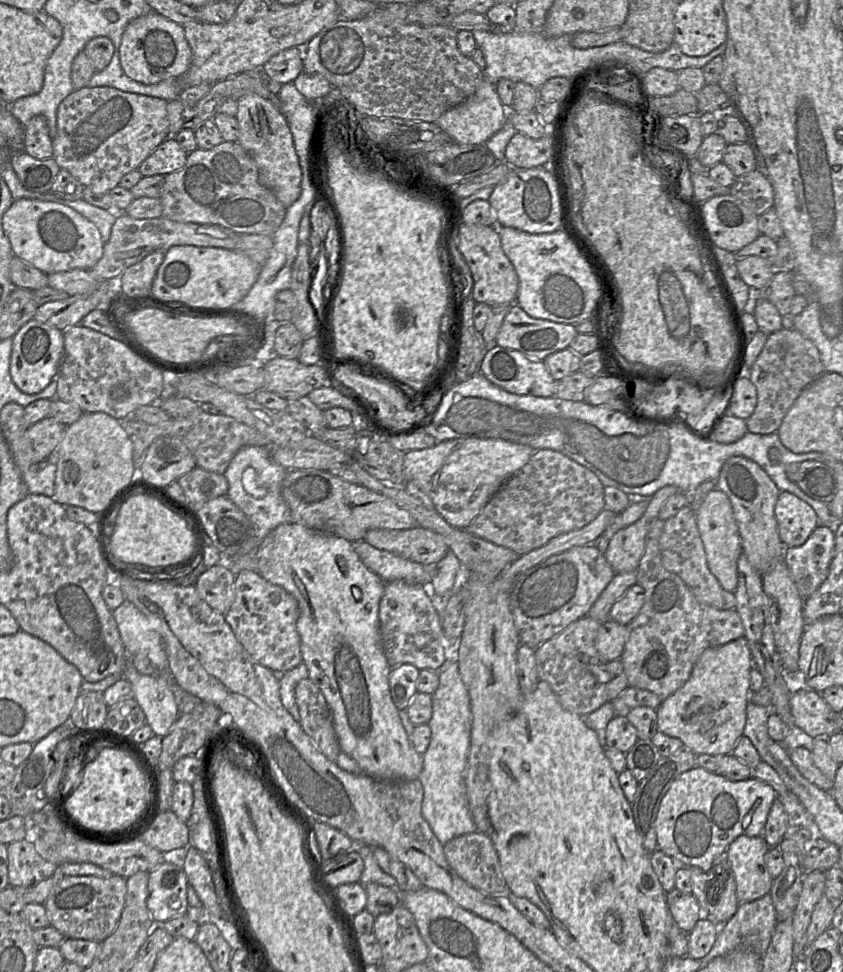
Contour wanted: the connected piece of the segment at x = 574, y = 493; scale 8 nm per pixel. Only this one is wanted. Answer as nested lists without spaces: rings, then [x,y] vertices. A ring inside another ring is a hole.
[[[539,449],[534,452],[528,463],[513,474],[491,497],[481,513],[465,530],[522,556],[542,547],[560,534],[586,526],[604,508],[604,486],[592,471],[558,451]]]

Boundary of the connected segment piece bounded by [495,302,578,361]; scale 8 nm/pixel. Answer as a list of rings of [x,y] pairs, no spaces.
[[[515,302],[504,317],[495,343],[503,348],[518,350],[531,359],[543,361],[548,355],[568,348],[577,334],[574,325],[530,317]]]

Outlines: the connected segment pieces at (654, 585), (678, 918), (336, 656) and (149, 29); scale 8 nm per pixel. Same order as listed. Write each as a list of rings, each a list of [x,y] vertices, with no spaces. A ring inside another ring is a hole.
[[[656,518],[646,535],[644,553],[636,569],[637,584],[643,587],[645,600],[637,616],[626,625],[627,639],[620,657],[629,687],[647,690],[662,700],[685,684],[695,663],[707,648],[722,646],[744,636],[744,626],[735,609],[719,610],[700,603],[678,575],[665,569],[660,551],[663,527],[664,521]]]
[[[673,888],[666,894],[666,902],[674,923],[688,934],[702,917],[701,908],[691,893]]]
[[[284,523],[277,526],[258,546],[256,556],[256,571],[270,583],[284,588],[287,592],[293,595],[298,602],[299,617],[297,619],[296,628],[300,636],[302,660],[308,668],[309,678],[320,688],[330,707],[333,717],[333,726],[341,751],[355,759],[361,772],[365,773],[367,776],[387,781],[408,781],[418,779],[423,769],[423,755],[415,751],[400,719],[399,710],[392,700],[389,686],[389,676],[392,668],[387,661],[382,647],[379,605],[384,594],[386,582],[378,574],[365,566],[354,548],[354,542],[334,534],[305,527],[298,523]],[[340,558],[343,558],[345,561],[345,571],[343,571],[338,564]]]
[[[154,11],[131,21],[122,35],[120,63],[126,76],[145,85],[181,77],[192,63],[184,27]]]

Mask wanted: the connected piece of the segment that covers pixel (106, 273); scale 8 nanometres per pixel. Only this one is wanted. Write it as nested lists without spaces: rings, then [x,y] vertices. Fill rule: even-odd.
[[[120,213],[120,214],[117,214],[117,218],[112,226],[110,239],[104,244],[103,255],[102,255],[101,259],[97,262],[97,264],[91,269],[91,272],[94,277],[96,277],[97,279],[100,279],[100,280],[118,280],[120,275],[128,267],[140,262],[147,255],[153,253],[153,252],[165,252],[166,253],[166,251],[169,248],[171,248],[172,246],[176,246],[176,245],[192,245],[192,246],[197,246],[197,247],[216,247],[216,248],[223,248],[223,249],[227,249],[227,250],[235,250],[235,245],[238,242],[239,234],[244,234],[244,233],[236,233],[230,229],[227,229],[227,228],[222,227],[220,225],[215,225],[215,224],[196,224],[196,223],[187,223],[187,222],[177,222],[177,221],[169,220],[164,217],[151,218],[151,219],[135,219],[135,218],[130,217],[126,213]]]

